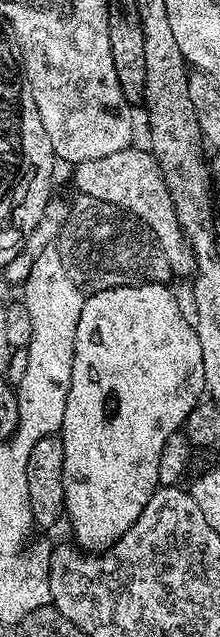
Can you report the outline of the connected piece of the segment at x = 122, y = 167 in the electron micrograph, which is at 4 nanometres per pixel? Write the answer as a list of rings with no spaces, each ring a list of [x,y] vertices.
[[[129,148],[114,156],[98,156],[98,160],[75,163],[73,170],[76,171],[72,178],[83,197],[108,202],[117,210],[140,219],[162,248],[173,275],[177,279],[191,279],[196,273],[196,257],[188,244],[182,224],[178,224],[178,212],[174,208],[170,188],[166,188],[166,180],[156,163],[156,157],[147,149],[136,149]]]

